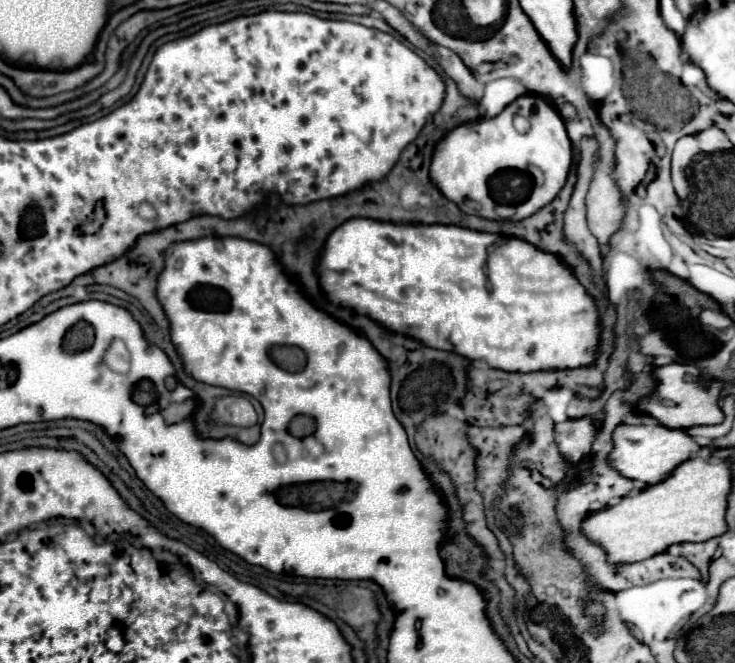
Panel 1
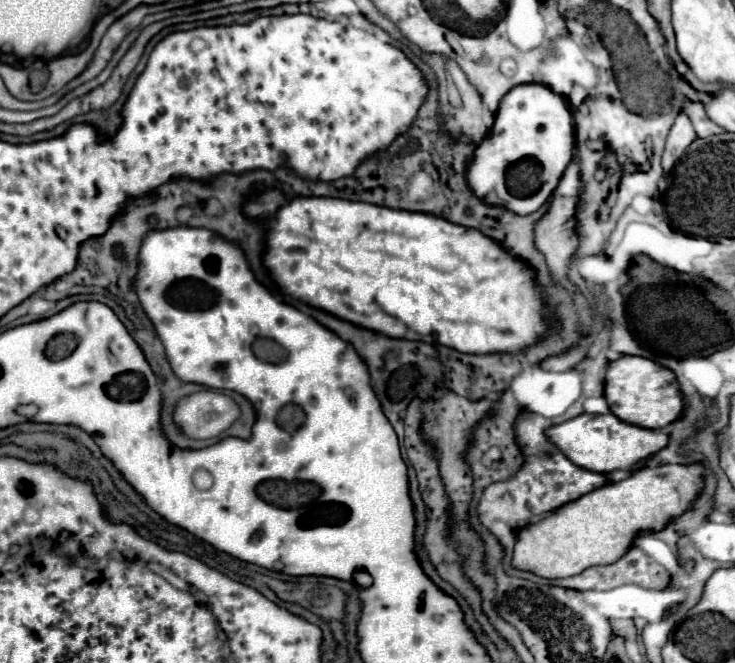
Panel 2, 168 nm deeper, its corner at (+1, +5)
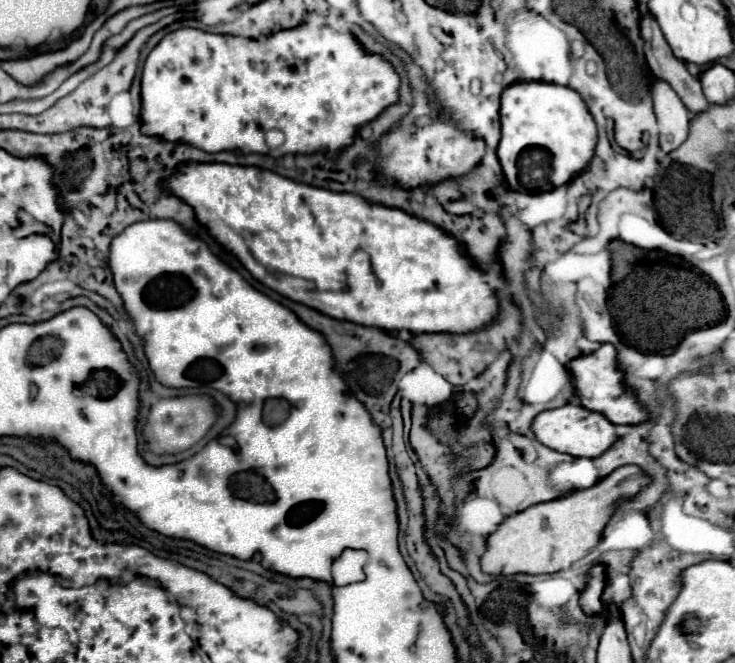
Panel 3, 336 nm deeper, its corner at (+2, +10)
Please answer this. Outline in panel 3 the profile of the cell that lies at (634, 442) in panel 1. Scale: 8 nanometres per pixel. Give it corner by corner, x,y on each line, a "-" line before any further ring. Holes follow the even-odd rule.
566,403
558,409
546,409
546,411
538,413
532,421
532,431
534,431
534,437
542,445
546,445
554,451
572,455
572,457
588,457
588,459
600,457
618,439
616,427
604,415
588,411
574,403

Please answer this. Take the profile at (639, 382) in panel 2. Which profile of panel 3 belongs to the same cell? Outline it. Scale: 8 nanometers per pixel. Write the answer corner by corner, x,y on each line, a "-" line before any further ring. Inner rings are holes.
602,343
600,349
580,355
568,363
568,371
574,379
576,397
580,399
580,405
588,411
596,411
604,415
614,425
636,425
646,421
646,411
638,403
636,395
632,391
626,391
622,385
622,373
616,367
616,349
610,343

